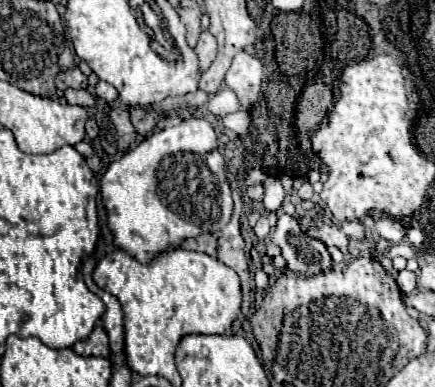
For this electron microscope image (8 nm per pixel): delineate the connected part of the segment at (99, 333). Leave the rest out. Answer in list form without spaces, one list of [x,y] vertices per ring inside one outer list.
[[[97,322],[91,336],[85,340],[85,354],[87,356],[107,356],[109,354],[109,338],[105,328]]]

